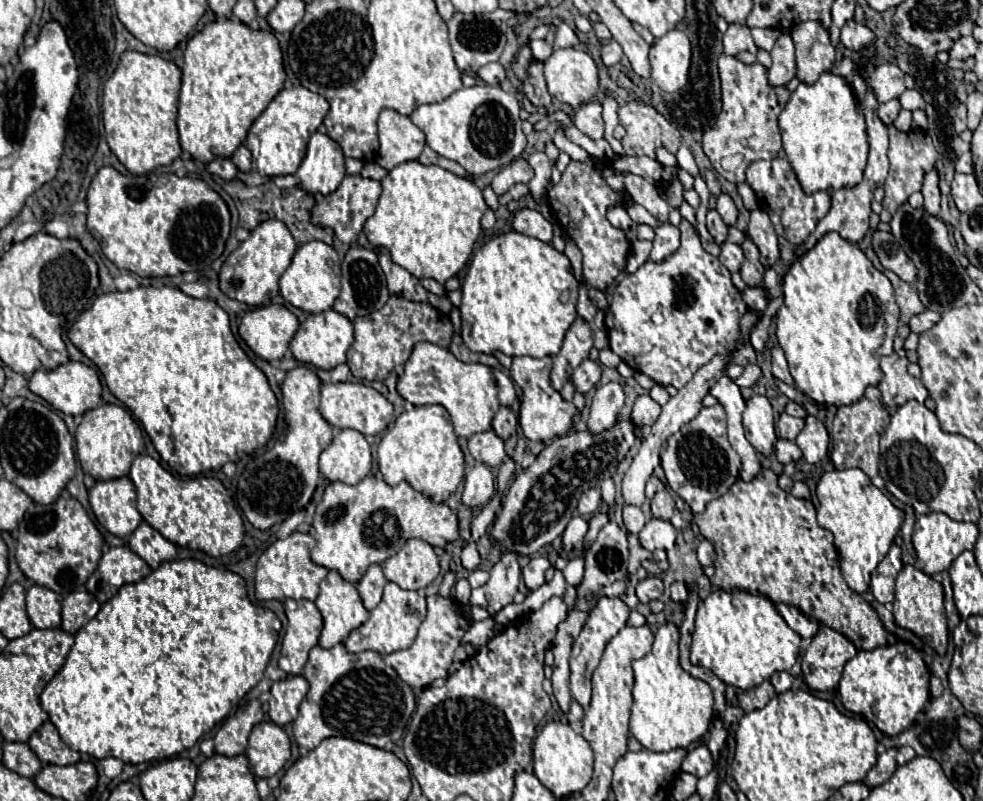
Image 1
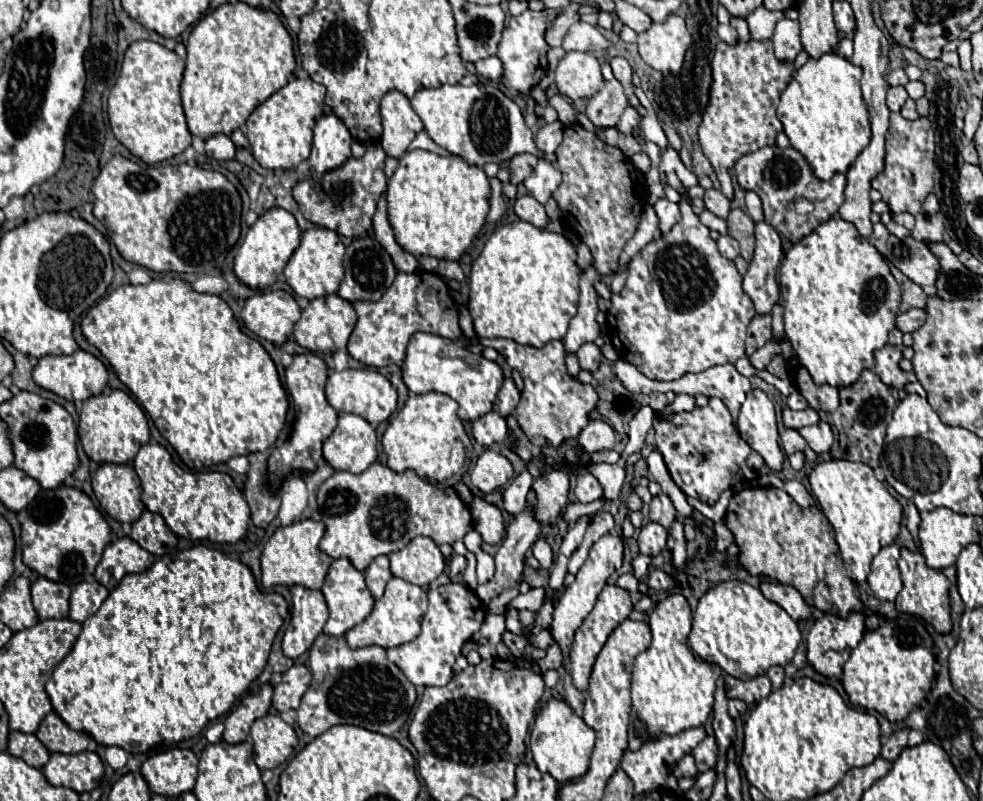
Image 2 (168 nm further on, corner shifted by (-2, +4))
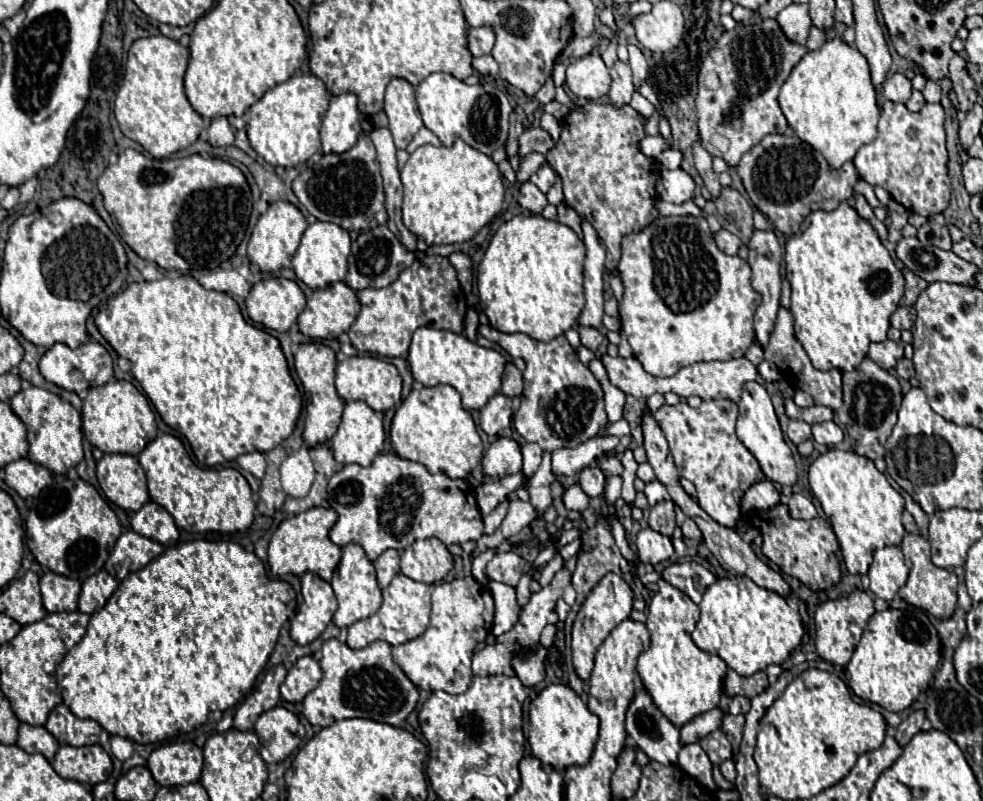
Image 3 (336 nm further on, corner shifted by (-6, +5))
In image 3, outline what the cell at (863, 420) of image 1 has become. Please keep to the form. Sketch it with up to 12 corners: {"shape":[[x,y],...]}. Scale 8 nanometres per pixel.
{"shape":[[865,358],[843,374],[837,412],[851,448],[883,458],[901,386]]}

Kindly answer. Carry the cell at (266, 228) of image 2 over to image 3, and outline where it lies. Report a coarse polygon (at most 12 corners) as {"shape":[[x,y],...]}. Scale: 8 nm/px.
{"shape":[[273,202],[253,228],[247,258],[279,272],[307,228],[291,202]]}

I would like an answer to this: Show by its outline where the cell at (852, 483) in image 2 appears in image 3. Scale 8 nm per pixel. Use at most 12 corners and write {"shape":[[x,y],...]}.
{"shape":[[833,448],[809,484],[851,574],[905,536],[903,496],[869,458]]}

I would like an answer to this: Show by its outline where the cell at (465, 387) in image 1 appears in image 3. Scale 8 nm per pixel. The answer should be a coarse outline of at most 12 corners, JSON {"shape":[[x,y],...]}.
{"shape":[[415,330],[423,386],[453,386],[465,410],[499,394],[507,360],[463,334]]}

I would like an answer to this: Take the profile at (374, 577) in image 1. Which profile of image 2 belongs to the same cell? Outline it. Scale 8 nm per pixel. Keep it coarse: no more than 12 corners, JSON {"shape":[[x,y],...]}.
{"shape":[[375,557],[365,569],[365,581],[375,599],[391,579],[389,557]]}

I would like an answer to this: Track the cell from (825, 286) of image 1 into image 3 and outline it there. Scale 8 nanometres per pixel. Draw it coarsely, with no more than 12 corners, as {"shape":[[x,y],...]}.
{"shape":[[847,202],[785,244],[795,336],[851,372],[905,278]]}

